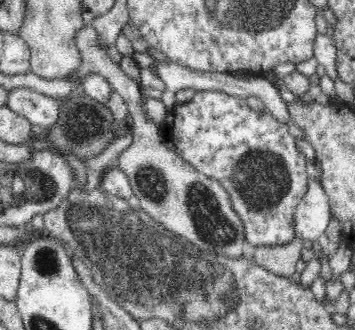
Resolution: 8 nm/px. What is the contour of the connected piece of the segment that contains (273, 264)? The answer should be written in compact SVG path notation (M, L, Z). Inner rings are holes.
M296 237L292 242L282 246L258 245L255 247L253 260L265 270L289 278L295 273L304 244L302 239Z

